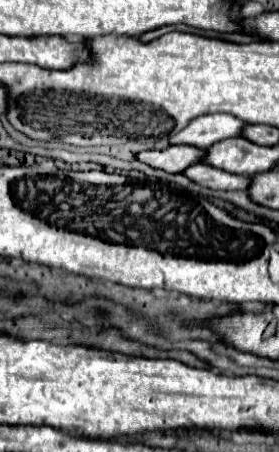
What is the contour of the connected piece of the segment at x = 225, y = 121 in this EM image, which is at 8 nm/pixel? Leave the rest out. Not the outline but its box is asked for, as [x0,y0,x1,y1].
[169,115,245,149]

